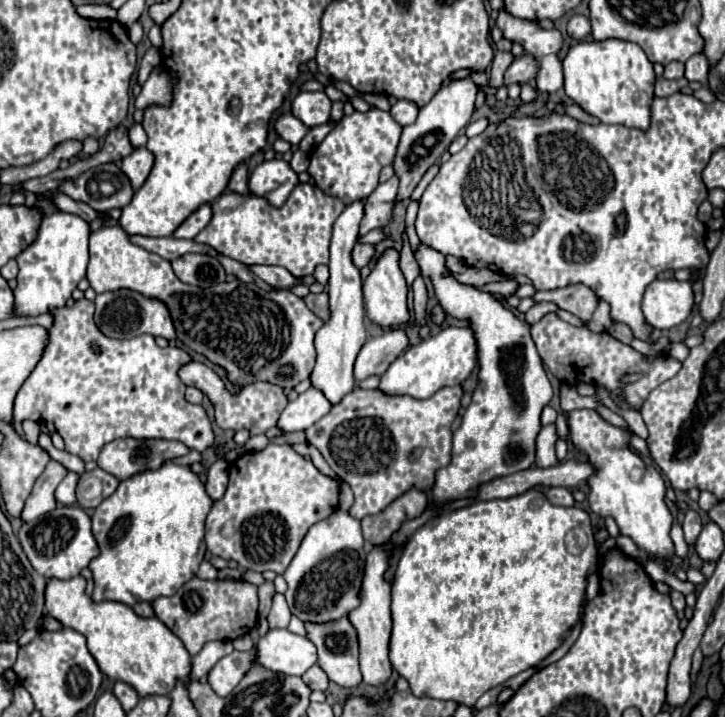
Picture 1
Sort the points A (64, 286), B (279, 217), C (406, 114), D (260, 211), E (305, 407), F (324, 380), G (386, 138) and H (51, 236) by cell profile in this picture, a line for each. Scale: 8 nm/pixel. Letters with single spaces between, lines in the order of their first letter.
A H
B D
C
E
F
G

